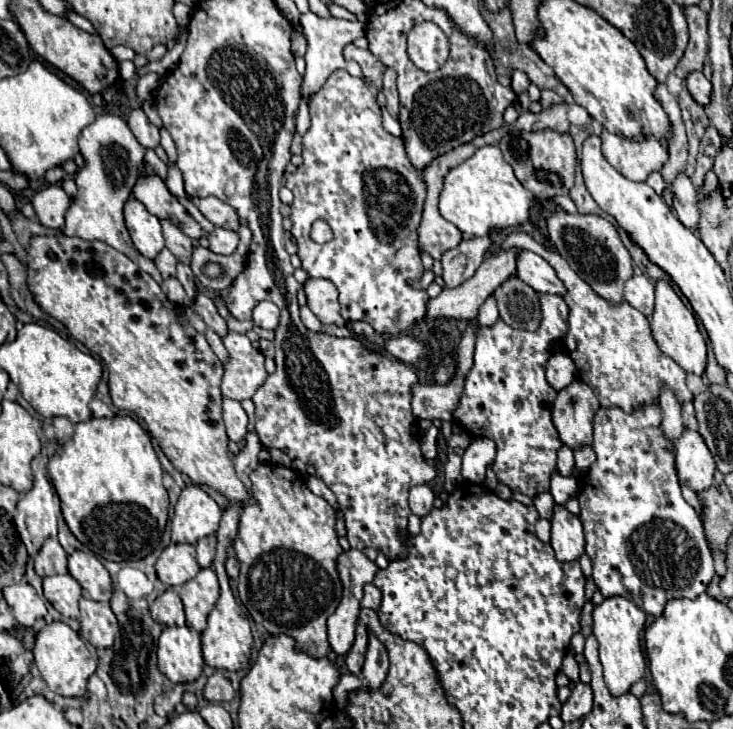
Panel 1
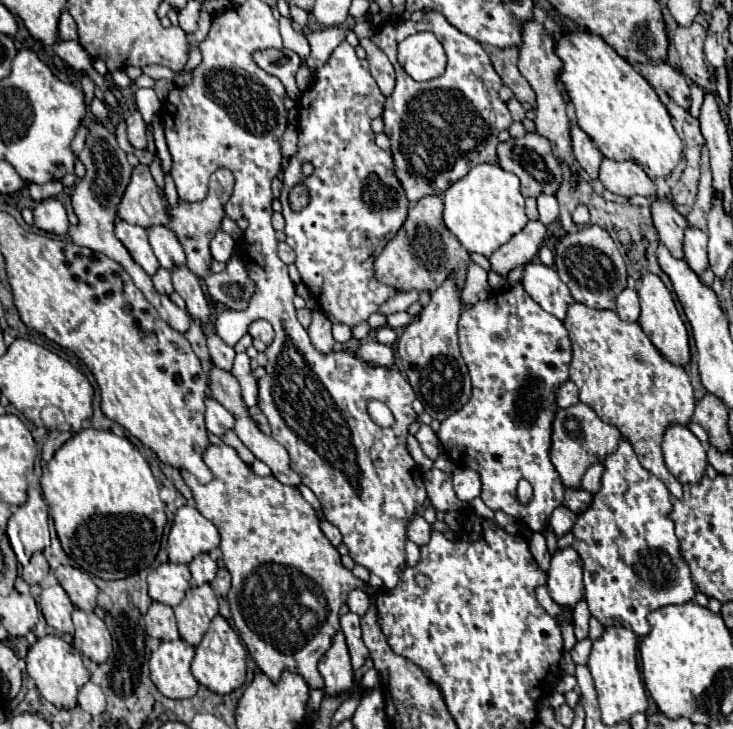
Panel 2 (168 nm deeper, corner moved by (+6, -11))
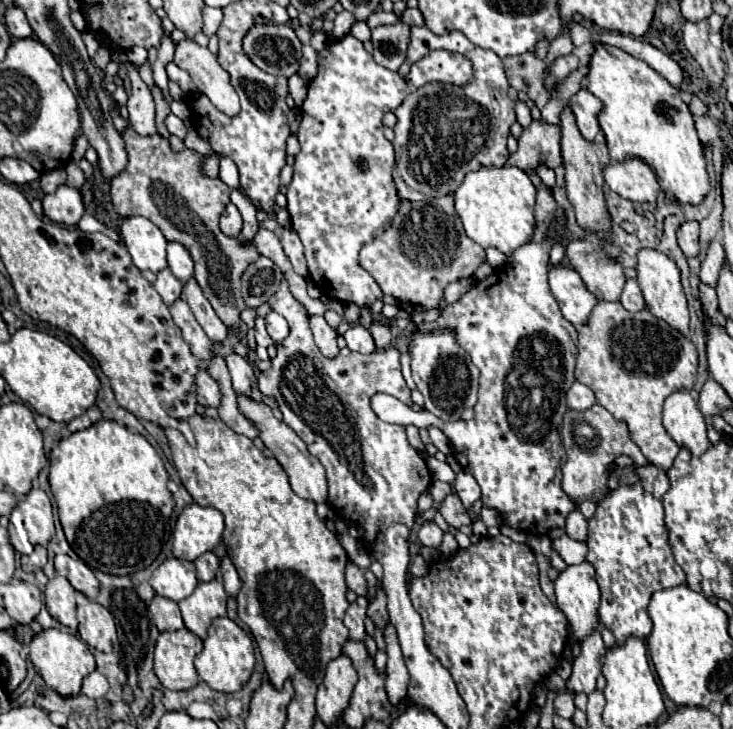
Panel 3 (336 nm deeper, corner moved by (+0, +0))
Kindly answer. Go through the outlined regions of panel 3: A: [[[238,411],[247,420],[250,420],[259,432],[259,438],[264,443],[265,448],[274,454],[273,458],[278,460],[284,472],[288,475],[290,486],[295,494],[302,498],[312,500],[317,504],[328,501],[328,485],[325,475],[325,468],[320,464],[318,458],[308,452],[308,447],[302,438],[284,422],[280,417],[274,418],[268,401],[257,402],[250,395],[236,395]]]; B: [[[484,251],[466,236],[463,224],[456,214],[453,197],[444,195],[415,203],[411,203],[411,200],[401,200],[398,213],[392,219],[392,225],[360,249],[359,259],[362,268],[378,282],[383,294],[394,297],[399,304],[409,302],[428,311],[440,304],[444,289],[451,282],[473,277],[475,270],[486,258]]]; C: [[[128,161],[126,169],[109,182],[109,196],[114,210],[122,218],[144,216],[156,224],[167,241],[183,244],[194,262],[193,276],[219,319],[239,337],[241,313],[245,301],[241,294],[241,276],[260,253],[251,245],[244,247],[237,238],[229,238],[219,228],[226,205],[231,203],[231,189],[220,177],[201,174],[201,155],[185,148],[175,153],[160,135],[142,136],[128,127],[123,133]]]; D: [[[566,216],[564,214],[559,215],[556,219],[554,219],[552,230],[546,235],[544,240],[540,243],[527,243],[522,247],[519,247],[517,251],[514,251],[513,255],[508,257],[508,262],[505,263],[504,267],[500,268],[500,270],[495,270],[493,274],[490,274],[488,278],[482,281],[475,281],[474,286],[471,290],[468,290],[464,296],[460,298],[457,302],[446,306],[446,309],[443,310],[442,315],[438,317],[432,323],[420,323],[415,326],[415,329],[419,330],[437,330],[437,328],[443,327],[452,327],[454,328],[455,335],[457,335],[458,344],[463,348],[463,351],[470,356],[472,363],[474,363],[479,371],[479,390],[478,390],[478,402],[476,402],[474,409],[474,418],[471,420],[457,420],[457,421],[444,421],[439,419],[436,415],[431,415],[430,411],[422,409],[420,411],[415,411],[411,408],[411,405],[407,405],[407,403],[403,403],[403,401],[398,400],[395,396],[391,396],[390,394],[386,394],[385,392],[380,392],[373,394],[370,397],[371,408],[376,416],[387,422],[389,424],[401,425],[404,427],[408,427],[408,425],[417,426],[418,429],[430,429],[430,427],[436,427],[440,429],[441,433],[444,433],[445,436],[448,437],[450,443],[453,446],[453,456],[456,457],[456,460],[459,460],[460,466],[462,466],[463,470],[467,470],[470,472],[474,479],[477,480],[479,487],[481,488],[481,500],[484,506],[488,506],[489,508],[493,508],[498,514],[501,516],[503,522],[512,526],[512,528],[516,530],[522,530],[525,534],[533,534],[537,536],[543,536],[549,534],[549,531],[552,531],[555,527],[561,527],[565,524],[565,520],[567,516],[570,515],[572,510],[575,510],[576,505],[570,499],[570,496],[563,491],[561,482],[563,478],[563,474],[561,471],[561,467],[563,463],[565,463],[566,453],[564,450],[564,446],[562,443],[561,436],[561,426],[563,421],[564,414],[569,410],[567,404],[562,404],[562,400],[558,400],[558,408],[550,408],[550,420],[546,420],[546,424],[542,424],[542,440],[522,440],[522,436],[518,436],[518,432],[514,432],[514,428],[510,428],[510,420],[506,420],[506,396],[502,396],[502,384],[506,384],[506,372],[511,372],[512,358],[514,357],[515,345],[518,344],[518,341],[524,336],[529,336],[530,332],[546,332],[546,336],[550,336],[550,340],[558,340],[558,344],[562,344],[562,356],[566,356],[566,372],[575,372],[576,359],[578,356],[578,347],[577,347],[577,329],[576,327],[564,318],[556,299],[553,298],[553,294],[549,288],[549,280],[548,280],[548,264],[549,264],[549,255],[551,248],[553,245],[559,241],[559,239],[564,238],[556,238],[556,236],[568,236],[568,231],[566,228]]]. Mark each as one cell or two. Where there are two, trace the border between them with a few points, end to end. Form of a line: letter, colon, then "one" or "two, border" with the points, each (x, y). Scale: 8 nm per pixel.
A: one
B: one
C: one
D: one

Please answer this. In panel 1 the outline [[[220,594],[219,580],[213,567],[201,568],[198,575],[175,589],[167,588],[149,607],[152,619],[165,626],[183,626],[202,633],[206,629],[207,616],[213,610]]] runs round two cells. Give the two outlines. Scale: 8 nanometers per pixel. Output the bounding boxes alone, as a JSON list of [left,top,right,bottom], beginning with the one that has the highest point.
[[175,567,220,633],[149,588,185,627]]

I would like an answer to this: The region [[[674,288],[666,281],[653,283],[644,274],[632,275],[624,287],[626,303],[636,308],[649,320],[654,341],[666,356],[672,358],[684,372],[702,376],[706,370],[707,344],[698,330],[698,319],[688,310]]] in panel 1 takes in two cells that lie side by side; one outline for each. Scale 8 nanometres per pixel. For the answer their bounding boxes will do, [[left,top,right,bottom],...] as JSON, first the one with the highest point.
[[624,274,655,321],[649,281,707,376]]

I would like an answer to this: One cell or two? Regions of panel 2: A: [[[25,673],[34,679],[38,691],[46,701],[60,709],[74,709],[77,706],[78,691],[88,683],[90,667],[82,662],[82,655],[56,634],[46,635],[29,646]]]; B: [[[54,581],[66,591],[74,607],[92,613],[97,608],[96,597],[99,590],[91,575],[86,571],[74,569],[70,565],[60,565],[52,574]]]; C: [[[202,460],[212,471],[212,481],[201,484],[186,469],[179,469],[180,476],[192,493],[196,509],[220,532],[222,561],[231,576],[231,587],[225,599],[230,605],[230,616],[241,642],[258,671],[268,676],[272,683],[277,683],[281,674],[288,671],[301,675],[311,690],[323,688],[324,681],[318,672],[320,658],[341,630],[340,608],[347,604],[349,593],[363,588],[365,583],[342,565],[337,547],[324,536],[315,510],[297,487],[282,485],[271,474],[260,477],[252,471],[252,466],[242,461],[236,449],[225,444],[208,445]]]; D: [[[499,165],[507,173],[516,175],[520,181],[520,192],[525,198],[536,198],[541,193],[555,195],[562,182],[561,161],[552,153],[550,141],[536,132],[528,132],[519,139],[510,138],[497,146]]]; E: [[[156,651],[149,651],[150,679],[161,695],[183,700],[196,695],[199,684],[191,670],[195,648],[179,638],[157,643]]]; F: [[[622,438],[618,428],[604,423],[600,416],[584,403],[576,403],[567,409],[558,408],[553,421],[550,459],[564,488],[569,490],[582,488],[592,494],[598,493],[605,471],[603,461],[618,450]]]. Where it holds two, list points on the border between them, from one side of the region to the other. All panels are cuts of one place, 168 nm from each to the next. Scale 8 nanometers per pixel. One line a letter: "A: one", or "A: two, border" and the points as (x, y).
A: one
B: one
C: one
D: one
E: one
F: two, border (602, 463), (596, 462), (585, 471), (580, 481), (581, 487)

